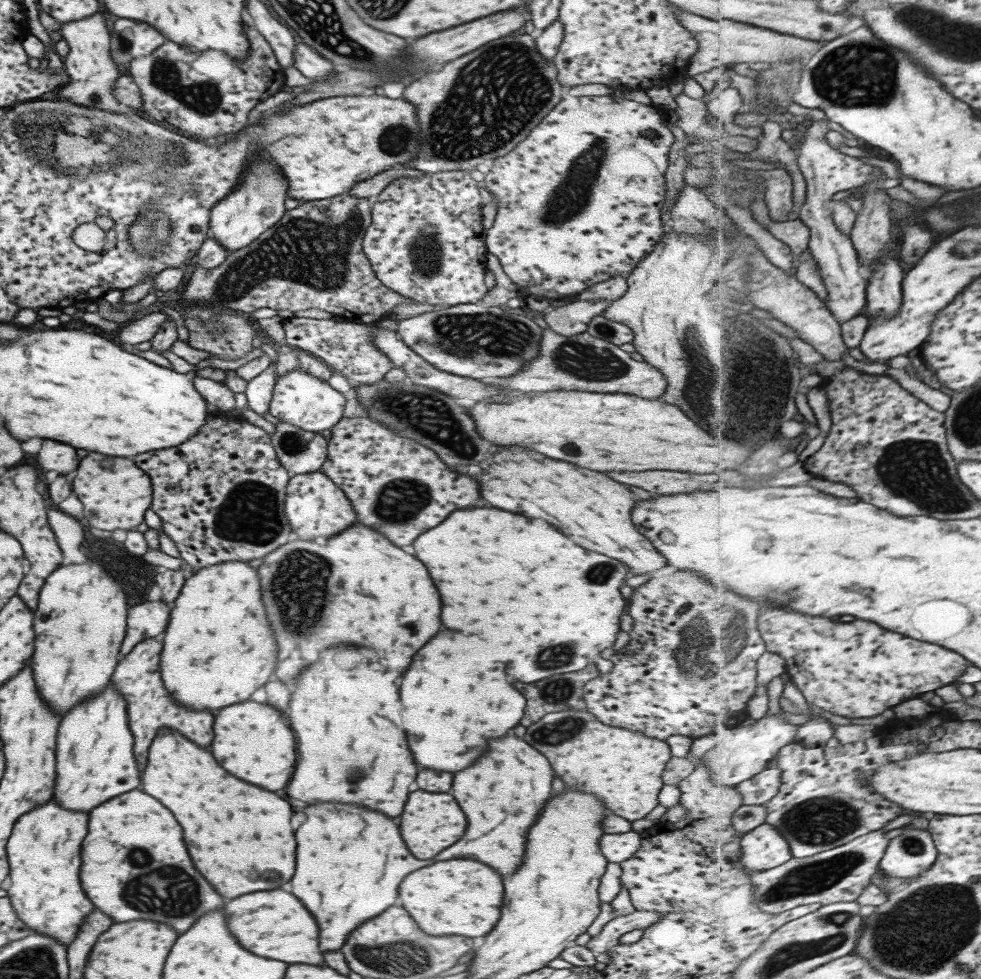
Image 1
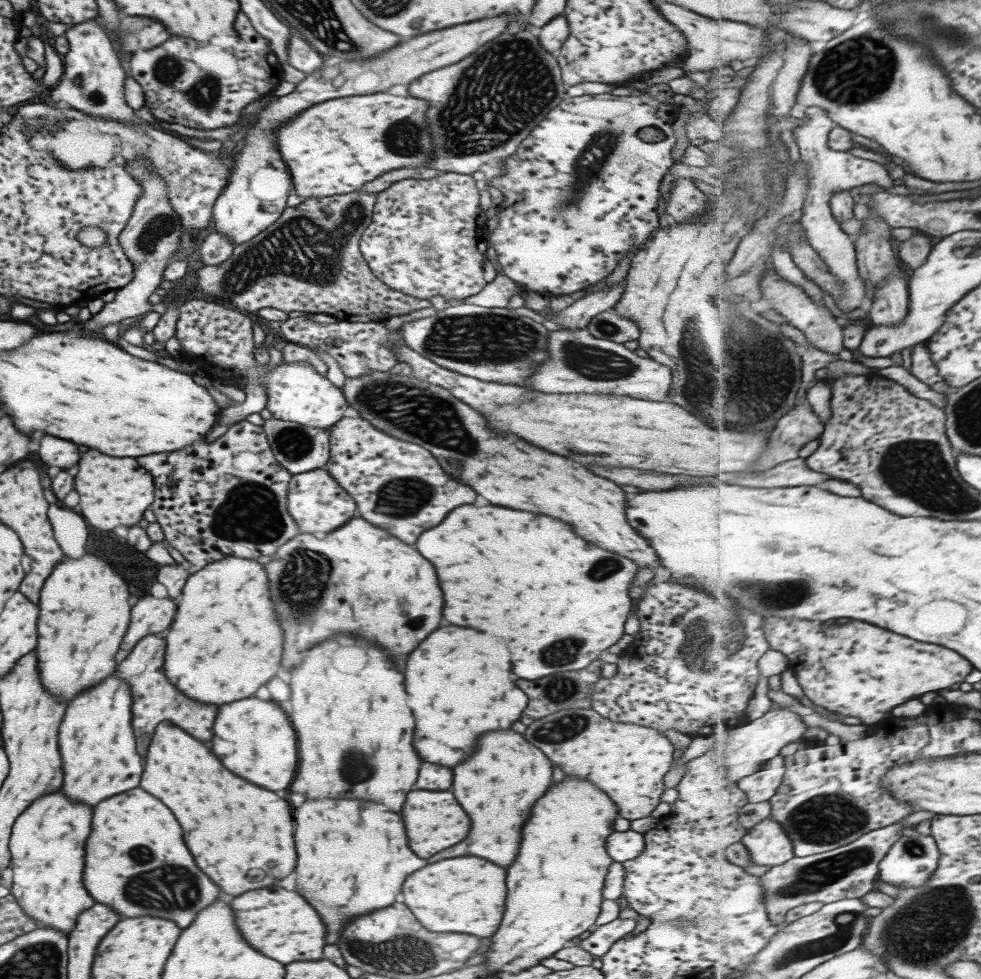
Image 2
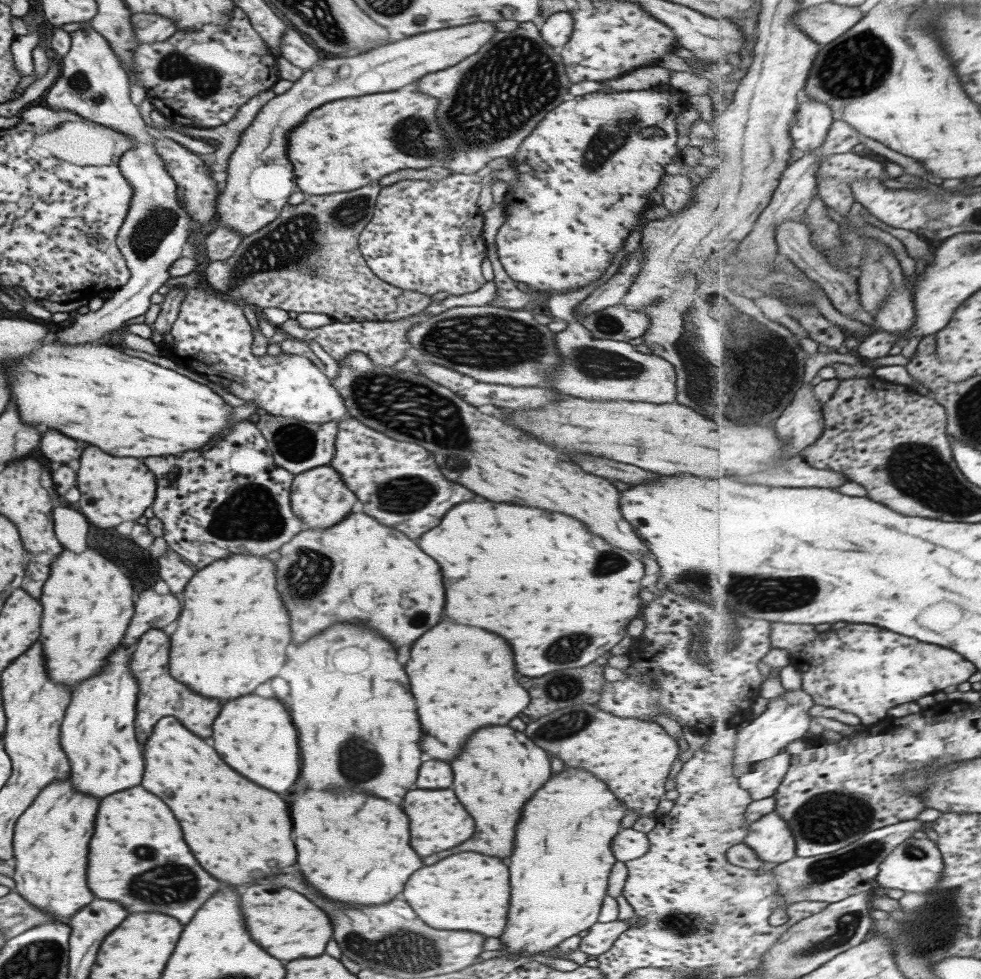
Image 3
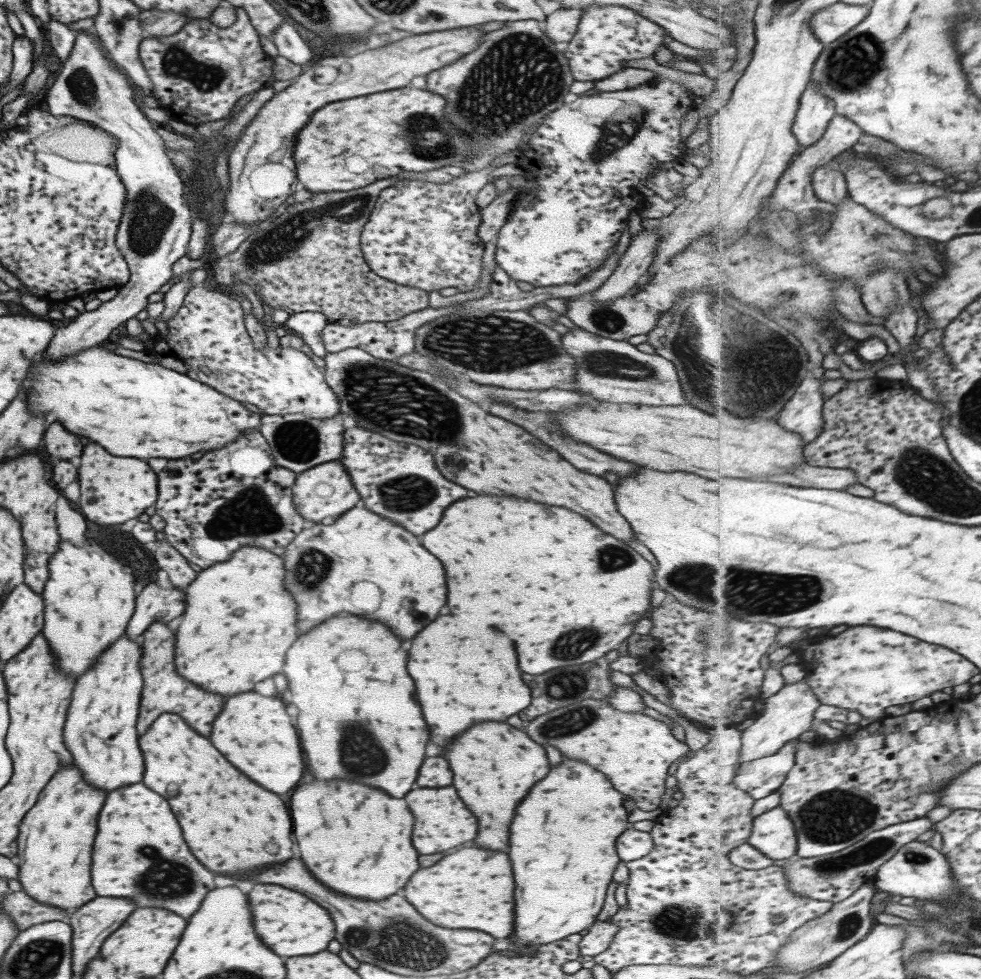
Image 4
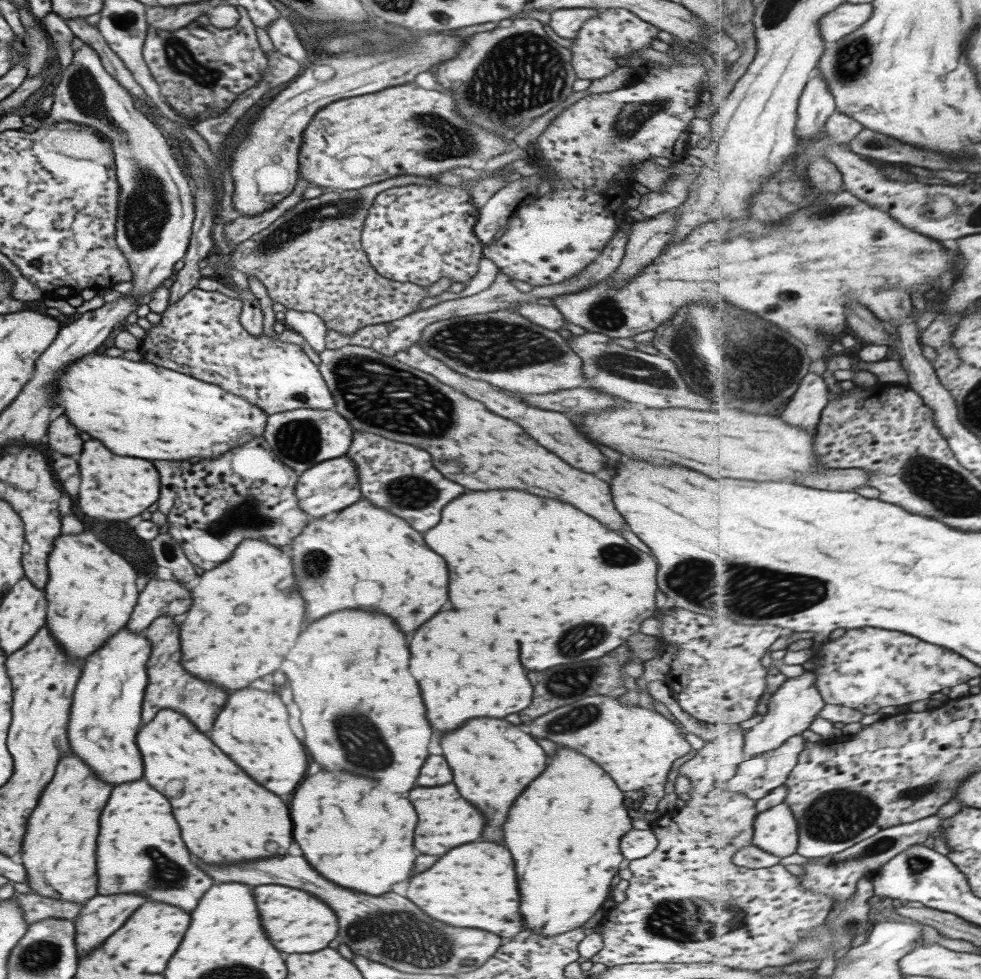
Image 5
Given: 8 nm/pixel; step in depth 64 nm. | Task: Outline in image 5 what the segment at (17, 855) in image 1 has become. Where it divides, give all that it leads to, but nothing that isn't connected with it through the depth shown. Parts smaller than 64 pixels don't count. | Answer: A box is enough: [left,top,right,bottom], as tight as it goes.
[21,750,111,904]

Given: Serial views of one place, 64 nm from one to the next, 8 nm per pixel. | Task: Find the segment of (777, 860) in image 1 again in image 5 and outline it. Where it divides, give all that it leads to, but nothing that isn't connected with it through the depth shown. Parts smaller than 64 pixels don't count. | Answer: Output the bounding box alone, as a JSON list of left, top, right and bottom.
[753,802,799,858]

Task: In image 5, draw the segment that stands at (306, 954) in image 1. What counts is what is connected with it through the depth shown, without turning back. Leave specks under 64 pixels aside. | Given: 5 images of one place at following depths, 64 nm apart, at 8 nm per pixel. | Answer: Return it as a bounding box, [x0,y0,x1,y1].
[253,884,337,954]

